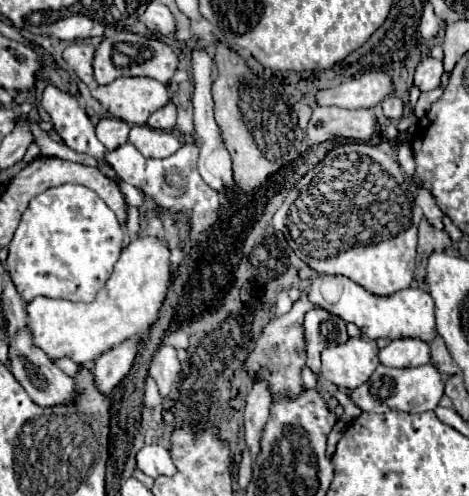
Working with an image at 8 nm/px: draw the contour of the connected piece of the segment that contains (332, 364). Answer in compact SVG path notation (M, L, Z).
M348 339L348 343L322 351L324 379L348 391L366 383L378 365L376 349L364 339Z

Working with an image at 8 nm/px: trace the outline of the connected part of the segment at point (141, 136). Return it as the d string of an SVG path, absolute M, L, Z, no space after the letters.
M134 125L130 129L128 141L144 155L144 157L170 157L182 145L174 131L160 131L148 125Z

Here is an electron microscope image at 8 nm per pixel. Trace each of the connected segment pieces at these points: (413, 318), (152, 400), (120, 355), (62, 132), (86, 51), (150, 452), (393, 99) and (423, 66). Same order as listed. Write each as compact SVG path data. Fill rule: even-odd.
M322 275L308 285L306 295L312 305L338 315L346 323L354 323L368 339L420 337L430 343L436 335L432 297L416 287L400 289L392 295L374 295L344 275Z
M150 375L146 377L146 387L144 387L144 403L146 403L146 407L150 407L150 409L162 403L160 393L158 393L158 385L156 385L156 381L154 381Z
M128 339L116 347L112 347L110 351L102 353L92 367L92 375L94 375L94 385L100 393L108 395L130 371L132 363L136 357L136 341Z
M48 85L42 95L42 107L46 113L50 113L56 133L62 137L62 141L80 153L88 153L100 163L100 171L108 177L116 177L116 173L102 161L104 157L104 145L96 139L94 125L88 119L86 111L80 107L80 103L70 95L60 91L54 85Z
M74 43L64 49L64 61L68 67L86 83L90 85L94 81L92 75L92 55L94 55L94 45L84 45L84 43Z
M146 445L138 451L136 455L136 463L138 469L150 477L160 477L160 475L174 475L176 473L176 465L170 457L170 451L160 447L160 445Z
M388 95L384 101L382 101L382 109L384 109L384 115L390 117L390 119L400 119L402 113L404 113L404 101L398 97L398 95Z
M426 57L426 59L416 67L414 85L416 85L420 91L436 89L436 87L440 85L442 73L444 73L442 61L438 61L438 59L434 59L434 57Z

